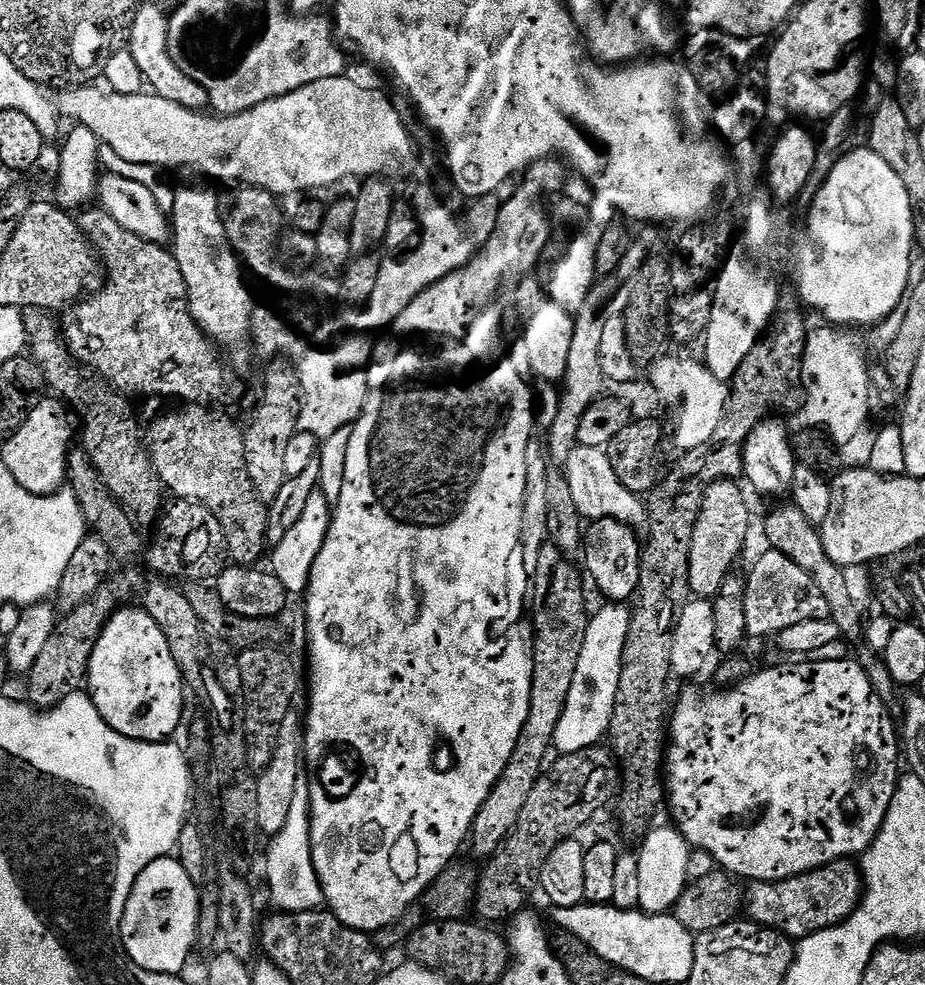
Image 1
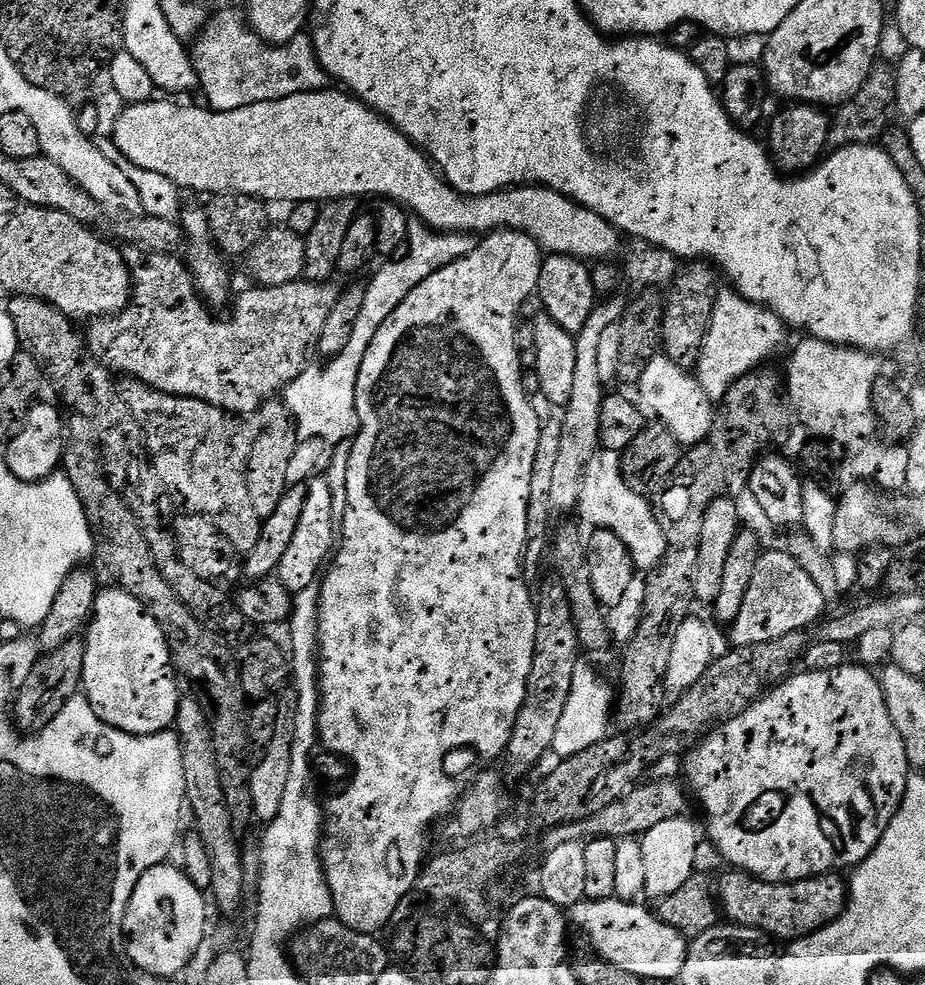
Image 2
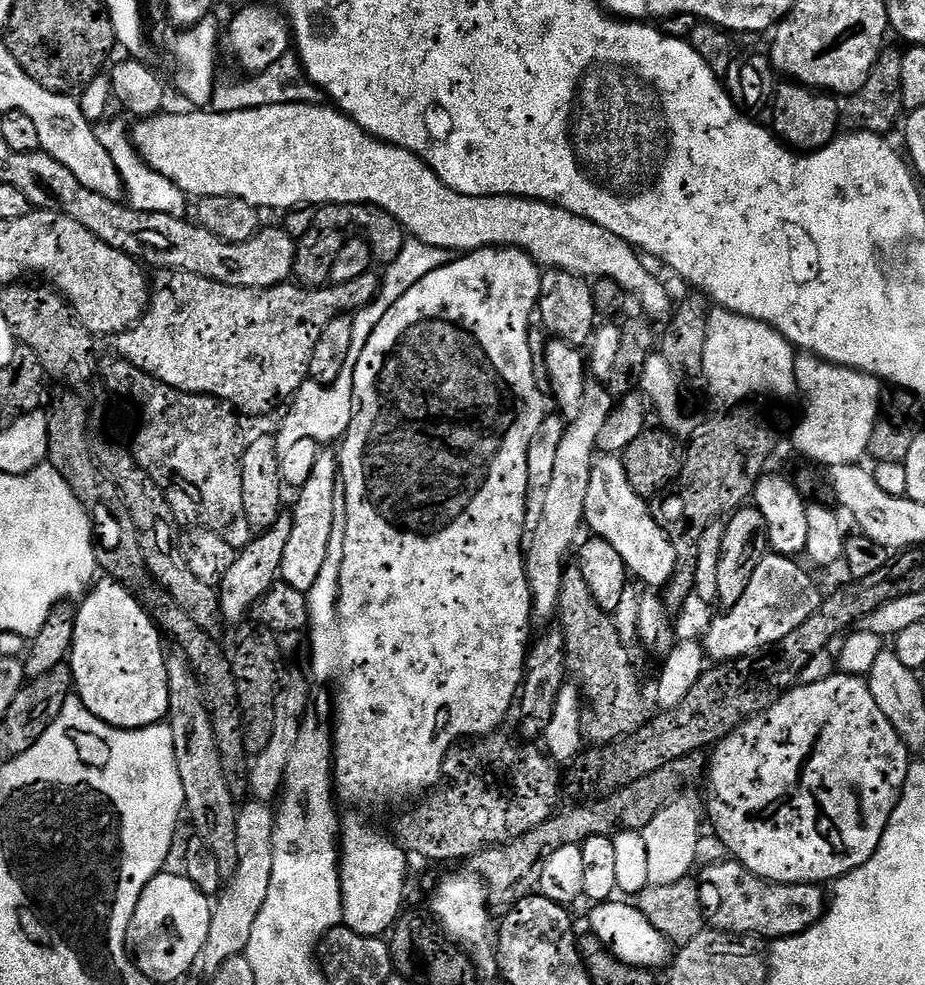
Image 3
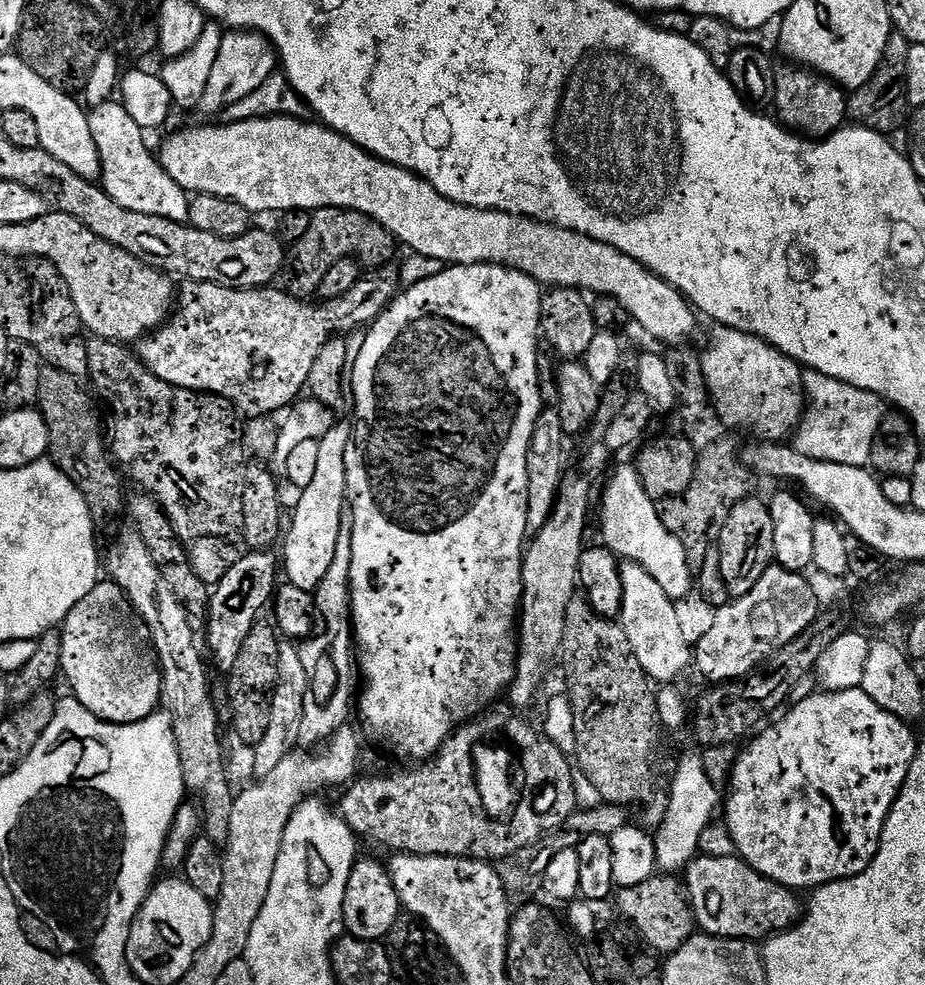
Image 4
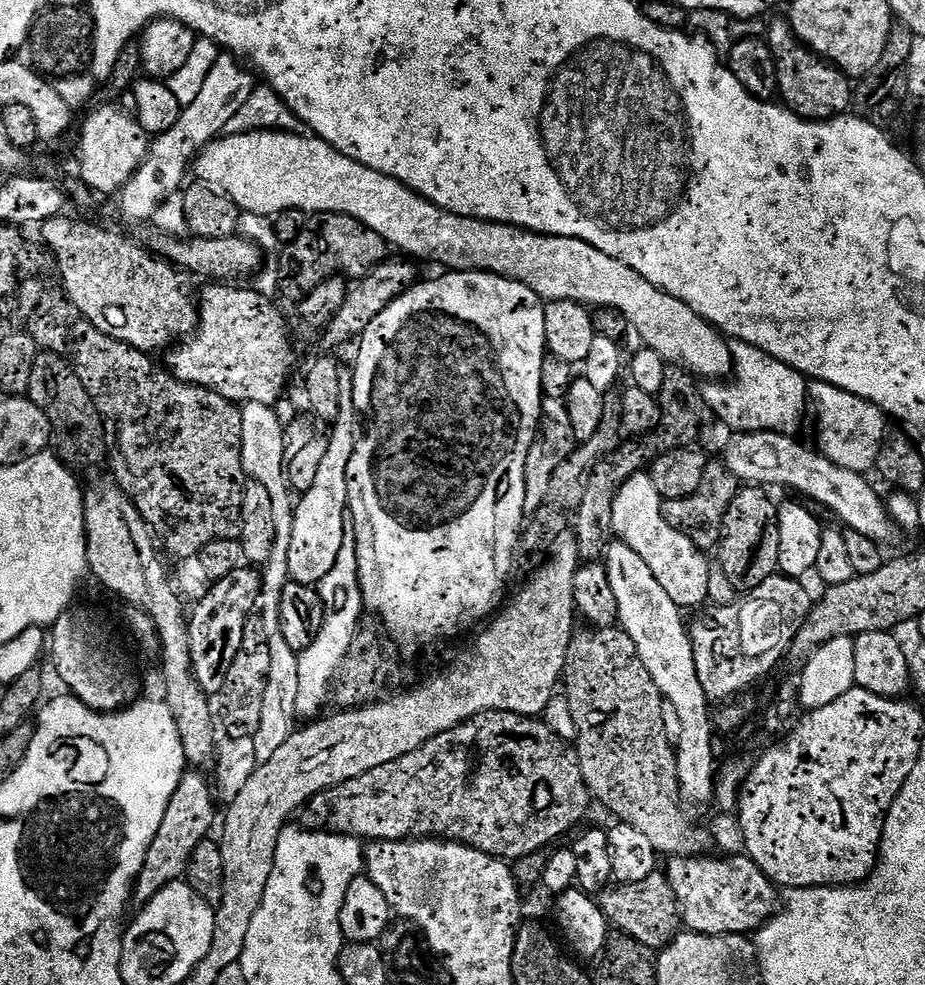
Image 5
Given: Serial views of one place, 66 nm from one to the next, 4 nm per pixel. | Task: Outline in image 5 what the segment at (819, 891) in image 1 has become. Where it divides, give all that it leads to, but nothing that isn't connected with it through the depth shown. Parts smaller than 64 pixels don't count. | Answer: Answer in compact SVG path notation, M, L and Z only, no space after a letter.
M746 854L708 859L712 858L673 856L667 861L666 875L680 907L683 927L707 936L743 936L759 932L781 907L782 896L777 885Z

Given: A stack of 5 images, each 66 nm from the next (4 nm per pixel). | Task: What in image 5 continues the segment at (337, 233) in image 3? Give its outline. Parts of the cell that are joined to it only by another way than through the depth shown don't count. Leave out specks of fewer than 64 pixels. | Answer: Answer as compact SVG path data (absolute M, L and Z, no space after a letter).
M317 212L309 215L302 234L292 244L283 245L281 252L284 253L280 256L280 288L286 299L299 302L305 292L313 292L332 276L368 276L374 266L389 259L390 246L358 218L341 212Z

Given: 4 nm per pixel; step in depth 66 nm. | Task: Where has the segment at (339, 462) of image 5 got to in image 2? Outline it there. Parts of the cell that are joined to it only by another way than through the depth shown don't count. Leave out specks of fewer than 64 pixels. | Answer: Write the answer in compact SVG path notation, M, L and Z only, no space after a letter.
M324 478L307 481L308 493L302 518L298 521L298 530L283 554L276 575L284 586L294 594L315 585L321 570L329 563L338 540L338 528L333 523L333 495L330 494L330 482Z

